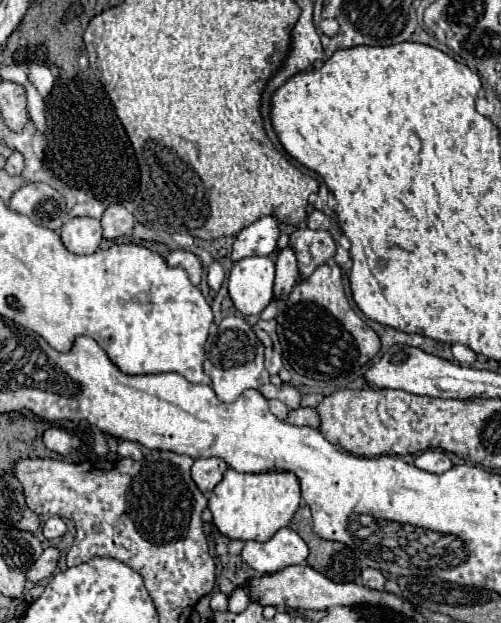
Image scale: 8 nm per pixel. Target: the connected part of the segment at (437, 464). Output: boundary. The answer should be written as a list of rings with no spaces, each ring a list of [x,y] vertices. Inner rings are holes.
[[[424,451],[416,457],[414,465],[428,473],[446,473],[452,469],[452,461],[444,451]]]

